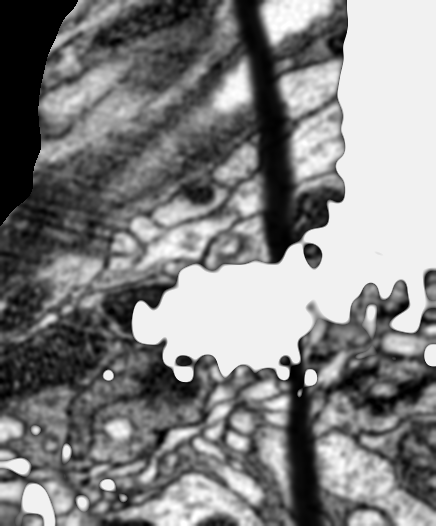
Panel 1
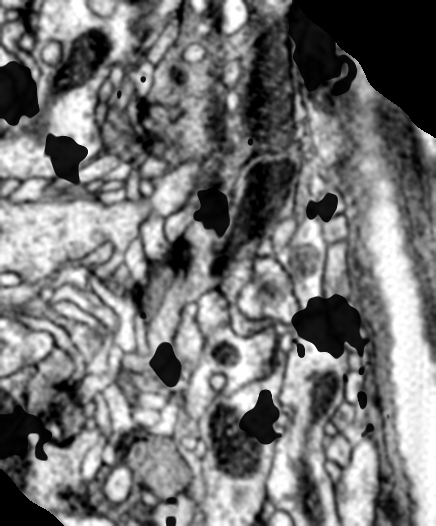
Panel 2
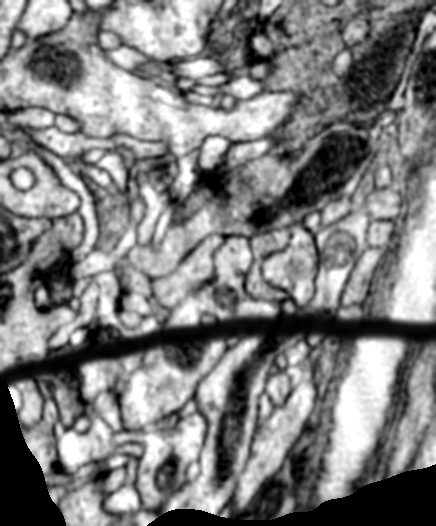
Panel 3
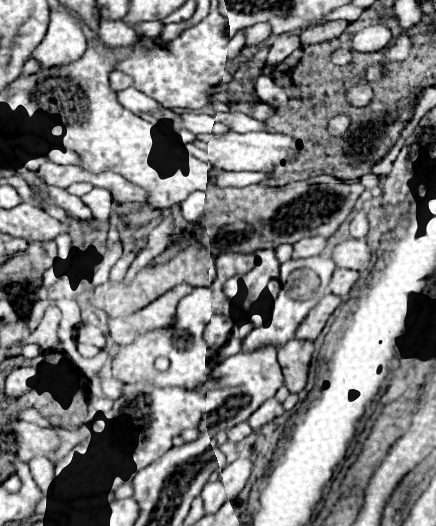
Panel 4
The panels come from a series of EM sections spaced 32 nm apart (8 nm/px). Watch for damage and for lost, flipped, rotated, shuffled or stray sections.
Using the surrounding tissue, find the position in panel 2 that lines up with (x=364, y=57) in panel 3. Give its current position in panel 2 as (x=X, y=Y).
(x=251, y=91)

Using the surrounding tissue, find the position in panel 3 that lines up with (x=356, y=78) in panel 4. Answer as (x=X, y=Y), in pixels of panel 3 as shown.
(x=349, y=15)

